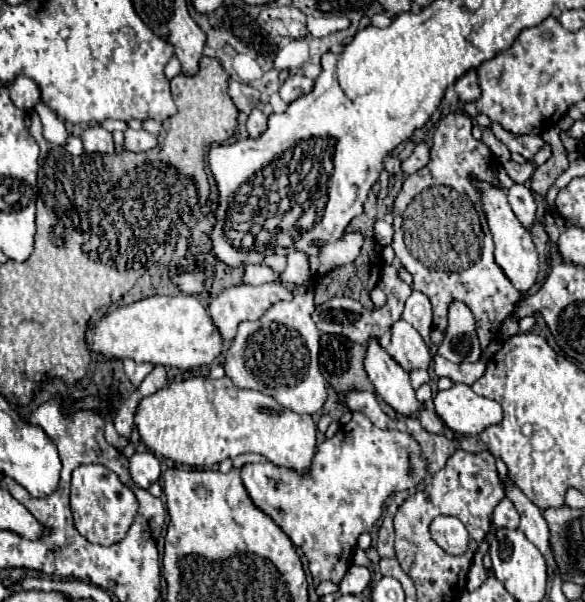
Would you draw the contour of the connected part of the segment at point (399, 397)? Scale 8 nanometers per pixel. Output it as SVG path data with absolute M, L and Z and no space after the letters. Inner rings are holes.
M373 338L367 346L365 370L373 382L377 394L399 414L411 416L419 412L419 402L415 390L409 382L409 372L405 372Z

